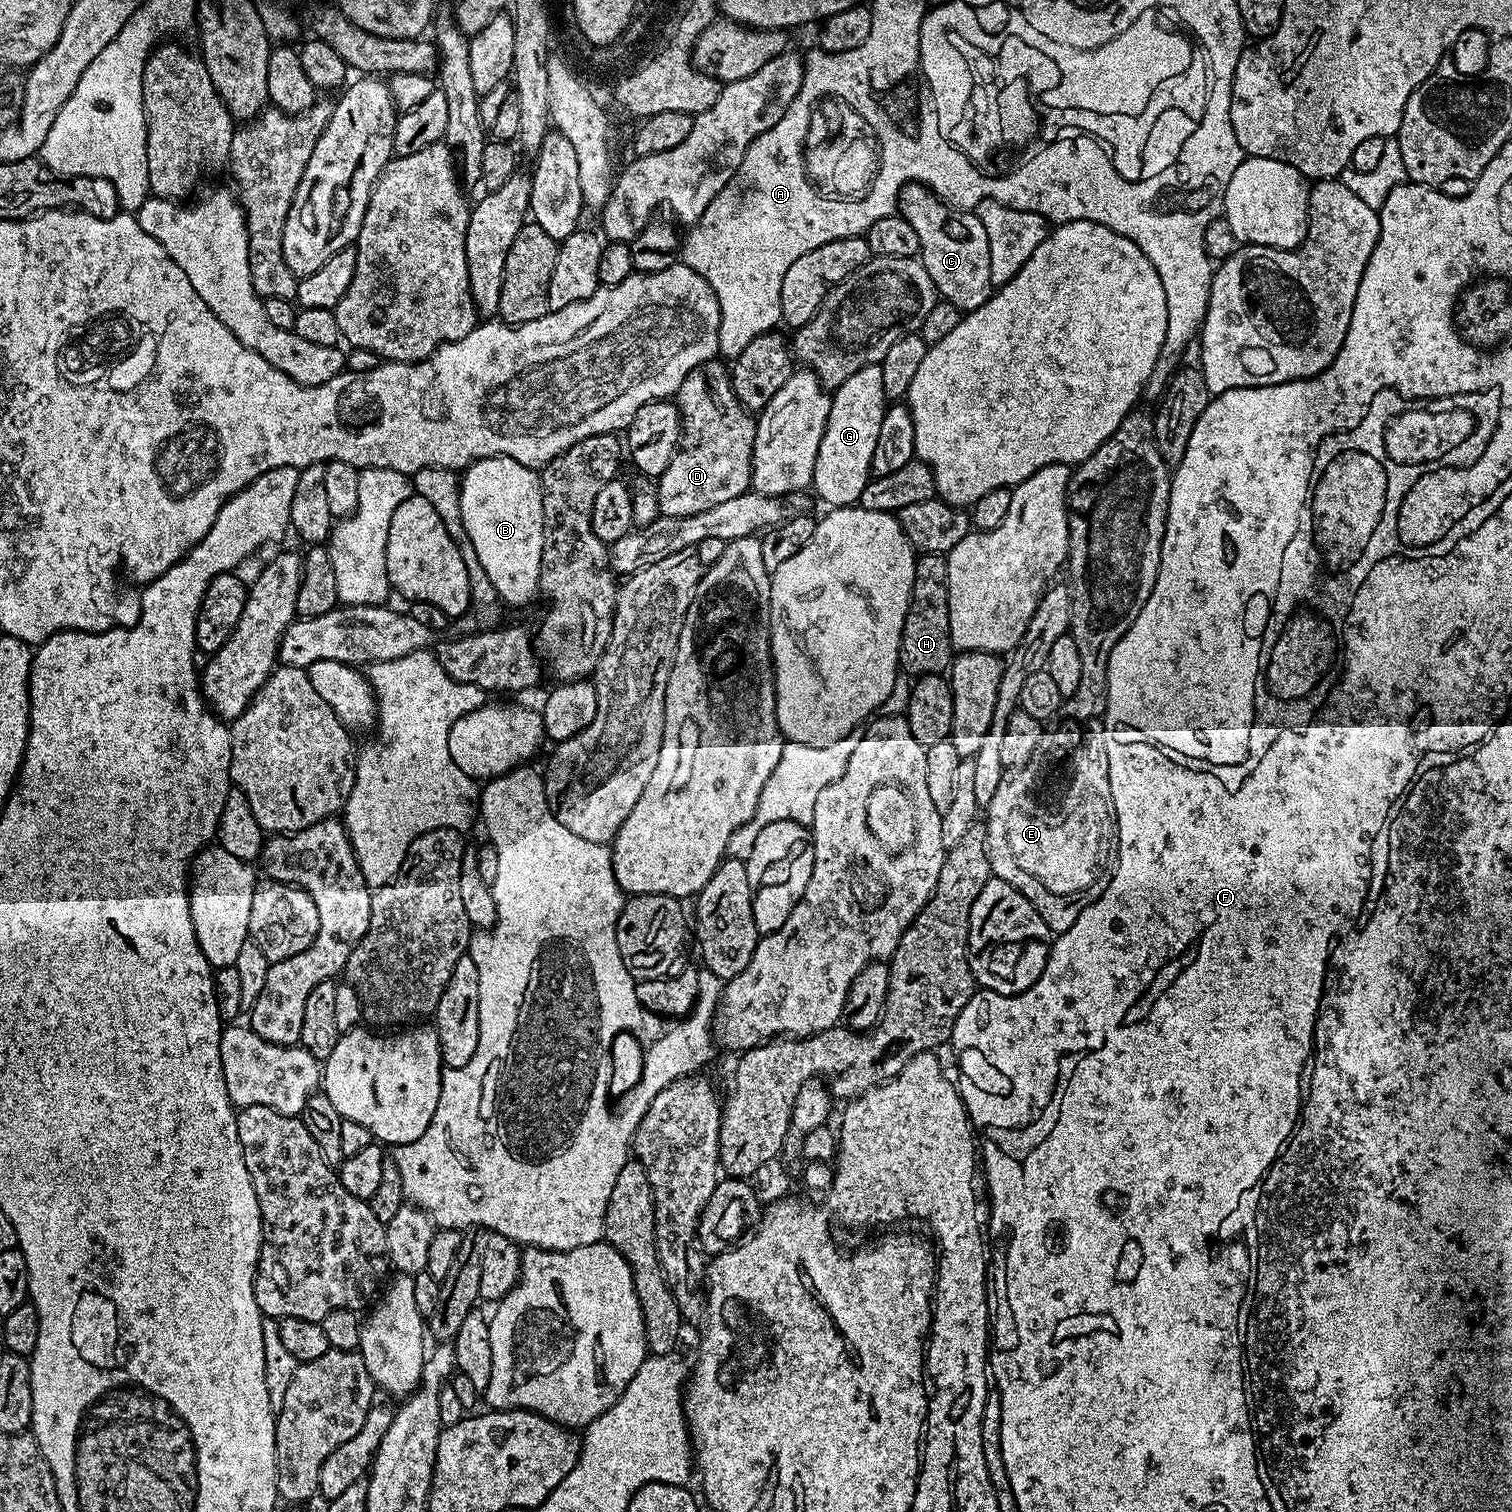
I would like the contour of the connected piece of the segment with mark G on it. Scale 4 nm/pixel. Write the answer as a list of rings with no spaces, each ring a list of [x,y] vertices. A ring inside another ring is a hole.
[[[871,364],[846,378],[842,386],[831,393],[832,405],[826,422],[826,430],[822,434],[822,442],[818,446],[818,458],[814,462],[814,474],[811,487],[832,508],[847,508],[859,501],[862,490],[872,476],[872,459],[874,446],[878,443],[878,430],[882,427],[882,418],[886,407],[886,397],[882,386],[882,370],[879,364]]]

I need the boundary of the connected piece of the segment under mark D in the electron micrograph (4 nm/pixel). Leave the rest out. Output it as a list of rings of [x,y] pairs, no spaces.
[[[709,362],[703,368],[694,369],[676,392],[674,403],[680,410],[680,444],[676,447],[670,466],[666,466],[656,484],[660,515],[699,514],[749,491],[756,420],[748,417],[751,415],[737,402],[736,395],[732,393],[732,382],[725,365],[720,362]]]

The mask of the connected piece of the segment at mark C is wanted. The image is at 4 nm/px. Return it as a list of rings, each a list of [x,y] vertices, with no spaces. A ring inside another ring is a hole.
[[[910,182],[900,191],[898,212],[906,218],[906,222],[910,222],[910,226],[914,226],[914,231],[918,234],[920,243],[918,259],[924,265],[926,274],[930,274],[939,299],[952,304],[964,314],[973,312],[978,306],[985,304],[994,291],[990,280],[990,244],[987,242],[986,229],[975,211],[953,211],[943,200],[936,197],[931,189]]]

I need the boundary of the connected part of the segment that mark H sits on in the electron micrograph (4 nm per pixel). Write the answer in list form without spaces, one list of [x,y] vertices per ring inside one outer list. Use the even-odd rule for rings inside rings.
[[[924,554],[916,561],[912,597],[902,626],[900,667],[909,677],[919,678],[943,673],[953,659],[948,613],[948,561],[940,554]]]

